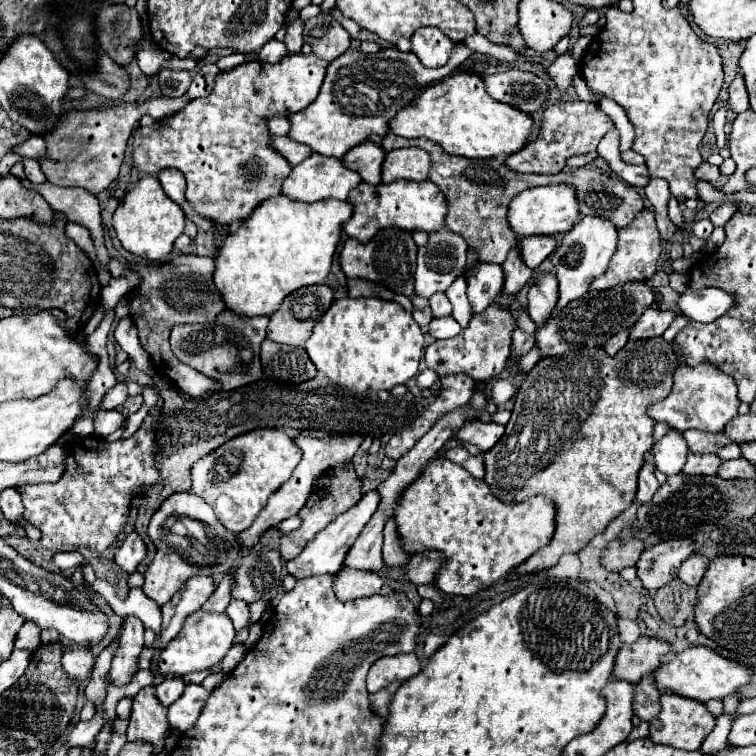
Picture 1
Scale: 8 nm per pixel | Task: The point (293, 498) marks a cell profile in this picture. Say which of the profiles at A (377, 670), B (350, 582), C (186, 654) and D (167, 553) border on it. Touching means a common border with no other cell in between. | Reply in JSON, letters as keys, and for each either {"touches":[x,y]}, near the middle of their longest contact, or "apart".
{"A":"apart","B":"apart","C":"apart","D":{"touches":[238,541]}}

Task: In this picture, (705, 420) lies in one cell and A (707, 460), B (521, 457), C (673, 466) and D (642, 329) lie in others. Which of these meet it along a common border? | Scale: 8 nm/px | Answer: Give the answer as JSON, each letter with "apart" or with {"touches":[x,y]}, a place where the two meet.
{"A":"apart","B":{"touches":[661,399]},"C":{"touches":[677,431]},"D":"apart"}

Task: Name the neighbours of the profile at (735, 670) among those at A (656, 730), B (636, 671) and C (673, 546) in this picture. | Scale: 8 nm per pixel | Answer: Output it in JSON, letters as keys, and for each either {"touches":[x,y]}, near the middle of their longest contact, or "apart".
{"A":{"touches":[683,696]},"B":{"touches":[660,664]},"C":"apart"}

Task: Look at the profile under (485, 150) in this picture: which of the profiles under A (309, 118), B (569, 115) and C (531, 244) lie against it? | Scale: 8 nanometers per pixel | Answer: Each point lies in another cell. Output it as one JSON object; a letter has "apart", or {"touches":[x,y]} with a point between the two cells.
{"A":{"touches":[402,109]},"B":{"touches":[517,151]},"C":"apart"}

